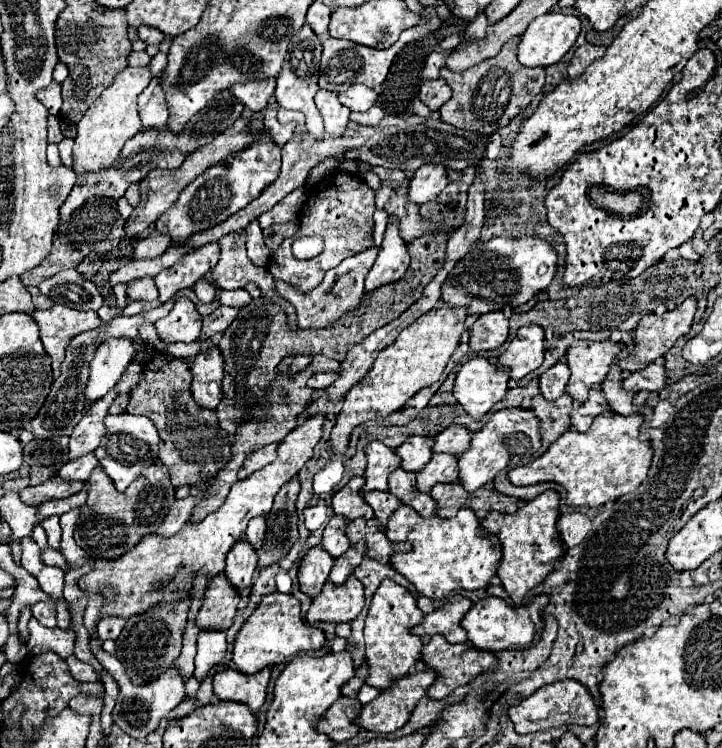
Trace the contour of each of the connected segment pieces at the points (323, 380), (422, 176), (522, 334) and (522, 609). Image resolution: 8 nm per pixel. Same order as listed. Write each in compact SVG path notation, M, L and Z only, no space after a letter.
M316 373L310 377L310 383L314 389L326 389L334 383L336 377L338 377L338 373Z
M422 165L408 185L408 199L416 205L432 201L448 185L442 165Z
M524 325L510 341L508 349L498 357L498 365L510 369L512 379L522 379L538 369L544 361L544 331L540 325Z
M536 595L526 605L508 605L500 597L484 597L472 605L472 609L462 619L464 629L468 631L468 641L482 651L502 651L502 649L530 649L534 647L544 631L542 611L550 603L550 595Z

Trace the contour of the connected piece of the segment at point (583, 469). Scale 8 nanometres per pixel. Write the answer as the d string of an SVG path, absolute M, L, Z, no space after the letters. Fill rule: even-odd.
M604 413L596 417L588 433L578 433L568 429L560 439L556 439L548 451L532 461L530 465L516 467L508 471L508 479L514 485L534 485L542 481L556 481L566 491L566 503L572 507L600 507L614 501L626 493L632 493L646 477L654 449L648 441L638 439L638 429L642 427L642 415L618 415Z

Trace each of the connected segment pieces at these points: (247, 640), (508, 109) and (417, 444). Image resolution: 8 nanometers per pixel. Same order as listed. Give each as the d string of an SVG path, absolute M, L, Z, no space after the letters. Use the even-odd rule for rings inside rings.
M274 591L264 595L258 609L250 615L250 619L240 629L234 641L232 661L238 665L238 671L250 675L260 671L262 667L278 665L294 659L304 651L318 651L322 647L324 647L324 633L322 629L310 627L302 621L300 601L294 595L284 595L280 591Z
M512 37L506 41L502 51L480 63L474 65L462 73L454 73L448 67L440 69L440 77L450 85L452 97L440 107L440 119L448 121L450 125L480 131L484 135L490 135L510 123L512 117L516 117L530 101L540 93L544 85L544 69L542 67L524 67L516 59L520 37Z
M408 437L398 449L396 455L402 459L402 469L406 471L420 471L428 461L432 459L432 447L434 439L432 437Z

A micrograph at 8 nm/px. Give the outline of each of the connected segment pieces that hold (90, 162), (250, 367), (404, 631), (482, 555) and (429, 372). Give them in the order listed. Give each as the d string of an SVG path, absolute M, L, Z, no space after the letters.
M126 67L124 71L118 73L114 83L100 95L100 99L76 123L78 135L74 139L74 149L72 149L72 155L74 155L72 171L76 173L78 179L112 167L114 161L120 157L124 143L140 131L136 99L146 89L148 81L150 81L148 67Z
M262 297L252 299L250 305L240 309L238 317L232 321L232 325L224 331L218 349L224 357L224 397L220 405L216 407L216 417L220 421L220 427L234 435L236 429L246 421L246 417L258 409L268 411L270 401L268 395L272 393L272 383L276 381L276 367L278 363L288 355L316 355L320 353L320 337L324 337L324 329L288 329L284 311L278 305L266 303Z
M384 579L378 587L378 591L372 597L366 627L364 627L364 639L366 639L366 661L370 667L368 673L368 685L378 689L388 689L394 681L406 677L410 669L416 665L416 661L422 657L422 639L418 635L412 635L412 627L420 625L424 621L424 613L416 605L416 599L406 587L400 587L398 583Z
M402 505L390 517L386 537L390 541L408 541L412 545L410 553L392 555L390 563L398 573L402 573L418 589L418 593L422 593L422 595L426 595L430 599L444 599L454 589L470 589L470 591L474 591L474 589L480 589L480 587L488 585L492 581L492 577L496 575L496 571L500 567L500 561L502 561L502 545L500 545L500 541L494 535L484 533L478 515L472 509L460 509L456 517L442 519L438 515L422 517L412 507Z
M442 305L418 317L396 337L392 345L382 349L378 353L374 367L344 397L342 411L338 413L336 425L332 427L330 433L330 441L328 441L330 449L334 453L346 453L354 427L358 427L364 421L388 417L400 411L414 393L438 381L456 345L460 343L460 333L464 331L464 319L466 319L464 309L450 309Z

